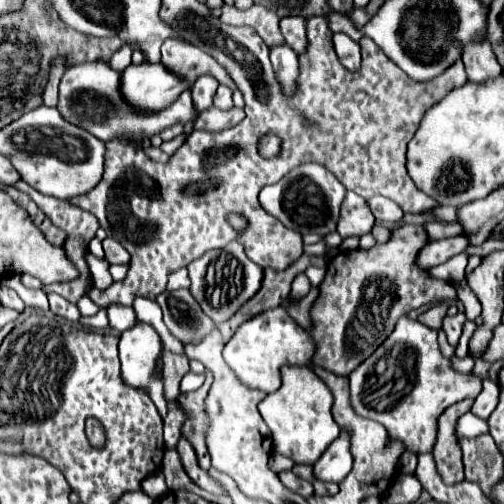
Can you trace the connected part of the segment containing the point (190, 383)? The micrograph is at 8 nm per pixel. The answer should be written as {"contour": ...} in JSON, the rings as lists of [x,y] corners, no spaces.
{"contour":[[[188,372],[188,374],[182,378],[182,382],[180,382],[180,392],[194,392],[194,390],[198,390],[202,384],[204,384],[204,374]]]}

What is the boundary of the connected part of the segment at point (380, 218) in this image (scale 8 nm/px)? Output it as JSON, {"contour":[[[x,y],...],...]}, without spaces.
{"contour":[[[382,196],[370,198],[368,200],[368,208],[374,214],[376,222],[380,222],[380,224],[396,224],[404,216],[404,212],[398,208],[396,202],[392,202],[388,198],[382,198]]]}

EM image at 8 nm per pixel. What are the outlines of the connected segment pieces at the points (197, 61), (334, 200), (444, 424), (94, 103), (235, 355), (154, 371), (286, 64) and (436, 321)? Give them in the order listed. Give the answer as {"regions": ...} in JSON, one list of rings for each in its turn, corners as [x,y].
{"regions":[[[[166,40],[161,46],[161,62],[166,64],[172,72],[186,78],[190,84],[202,76],[212,74],[218,78],[222,86],[228,86],[230,90],[236,90],[234,80],[226,72],[224,66],[220,66],[210,54],[202,52],[200,48],[192,48],[190,44],[176,44],[176,40]]],[[[310,162],[288,172],[288,176],[284,176],[284,180],[280,180],[278,184],[266,186],[260,192],[260,204],[268,214],[276,216],[286,228],[300,234],[324,236],[336,230],[338,212],[340,212],[344,194],[346,194],[346,188],[332,172],[328,172],[320,164]]],[[[467,398],[454,406],[450,406],[438,422],[438,438],[432,450],[436,470],[442,476],[444,484],[458,484],[464,480],[464,464],[462,464],[462,450],[456,438],[456,422],[460,416],[470,412],[474,399]]],[[[84,62],[78,66],[72,66],[70,70],[64,72],[62,82],[60,82],[60,104],[58,112],[62,114],[64,120],[72,122],[78,128],[88,130],[102,142],[110,142],[114,138],[124,138],[130,140],[132,146],[142,146],[144,136],[152,138],[154,134],[160,134],[162,130],[174,126],[174,124],[190,124],[194,122],[196,108],[192,104],[192,94],[182,92],[174,104],[168,108],[156,112],[140,112],[132,104],[128,104],[122,98],[120,92],[120,72],[116,72],[110,64],[104,62]]],[[[274,308],[272,312],[254,316],[238,328],[232,340],[224,346],[224,360],[246,386],[270,394],[276,392],[282,384],[282,366],[310,366],[314,352],[316,344],[312,336],[288,316],[286,308]]],[[[138,322],[130,330],[122,332],[118,350],[120,350],[120,364],[122,364],[122,368],[120,368],[122,380],[132,388],[140,388],[140,390],[148,392],[148,396],[156,404],[160,416],[166,418],[168,408],[166,408],[166,398],[164,398],[164,384],[162,384],[162,376],[158,372],[158,358],[160,358],[160,350],[162,350],[162,342],[160,342],[158,332],[150,324]]],[[[280,44],[270,49],[270,60],[282,84],[282,90],[288,96],[296,90],[296,76],[298,76],[298,56],[288,44]]],[[[446,302],[436,304],[436,306],[432,306],[428,312],[420,314],[418,320],[420,320],[424,326],[428,326],[428,328],[432,328],[432,330],[438,332],[438,330],[442,328],[442,320],[444,320],[444,316],[446,316],[446,308],[448,308]]]]}

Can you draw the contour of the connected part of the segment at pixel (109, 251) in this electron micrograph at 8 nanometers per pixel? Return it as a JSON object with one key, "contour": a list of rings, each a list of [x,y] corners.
{"contour":[[[108,236],[108,238],[102,242],[102,246],[104,246],[104,252],[106,252],[106,260],[108,260],[110,264],[128,264],[130,256],[128,256],[128,252],[124,250],[124,246],[122,246],[120,242],[116,242],[114,238]]]}

